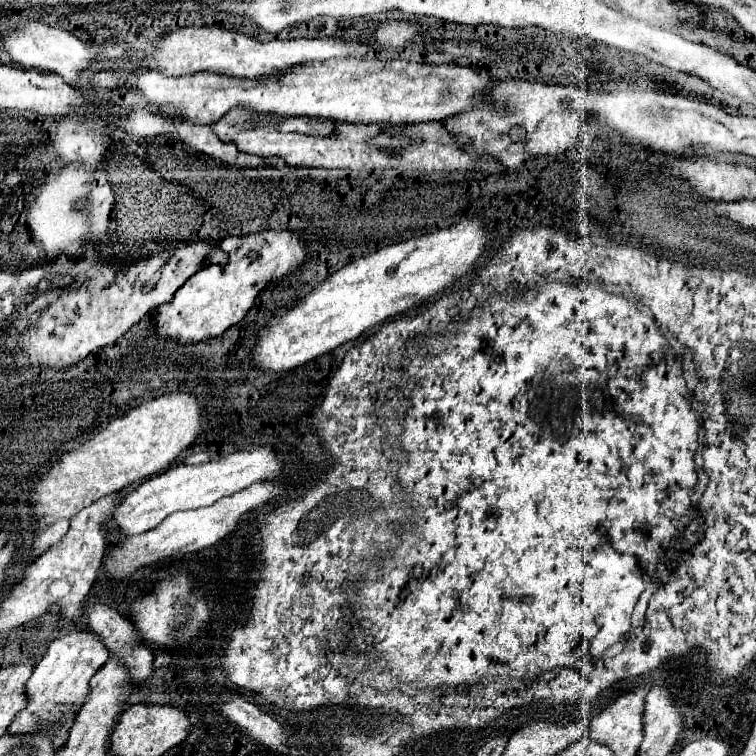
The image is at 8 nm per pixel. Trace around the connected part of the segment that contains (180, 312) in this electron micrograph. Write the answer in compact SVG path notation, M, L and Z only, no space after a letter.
M267 230L267 232L249 234L249 236L243 236L243 238L225 238L225 240L219 242L219 248L227 254L227 258L229 258L227 264L203 262L203 268L199 270L199 274L195 274L195 278L189 278L187 286L181 286L175 292L173 302L163 304L163 306L157 308L153 328L155 328L155 334L159 338L177 340L181 344L197 344L197 342L221 336L227 328L231 328L231 326L235 326L237 322L243 320L243 316L253 306L255 296L267 286L267 282L291 274L295 268L299 268L305 262L305 256L307 256L303 236L295 234L295 232Z

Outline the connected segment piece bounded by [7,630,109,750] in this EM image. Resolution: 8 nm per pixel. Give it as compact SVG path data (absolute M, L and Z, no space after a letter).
M73 630L71 634L51 642L43 660L35 666L31 678L25 684L27 708L15 716L7 732L9 734L35 734L35 732L43 732L59 724L53 738L53 748L61 750L67 742L67 734L73 724L75 704L81 704L85 700L89 692L89 680L103 666L103 662L107 662L107 658L109 658L109 650L103 644L101 636L95 632Z

